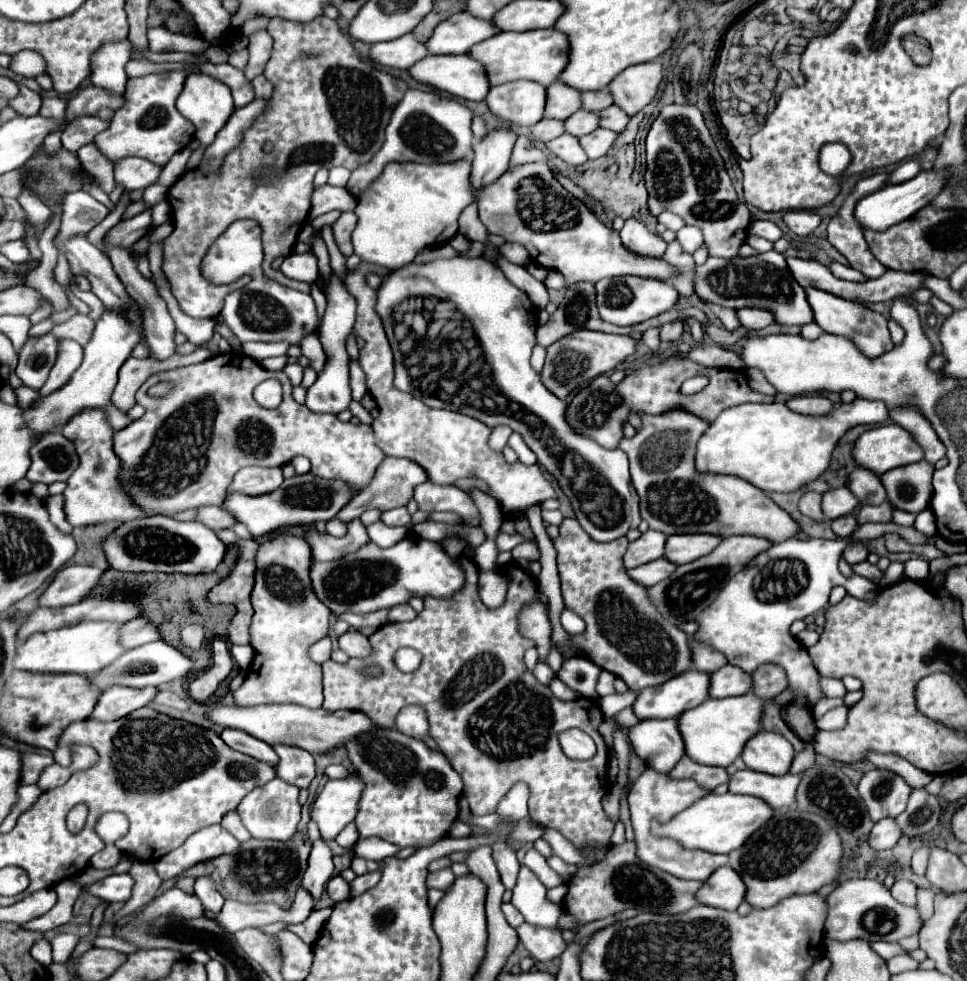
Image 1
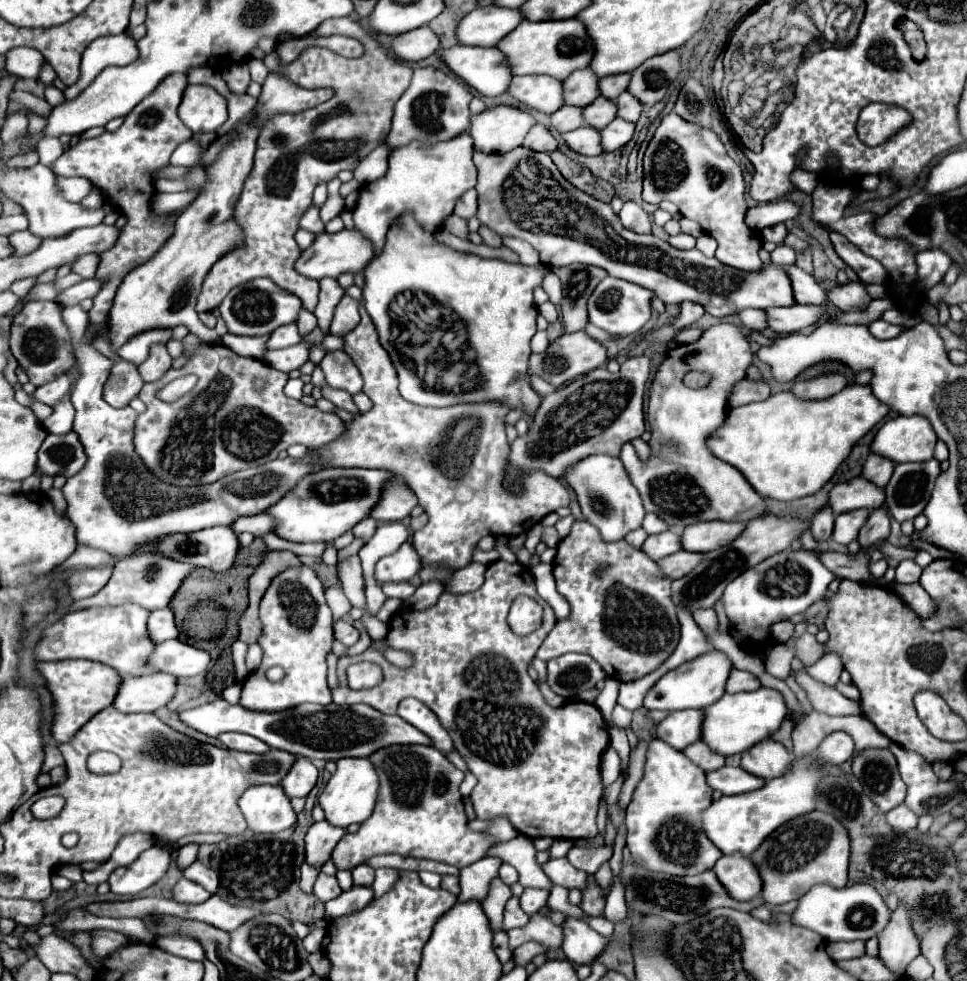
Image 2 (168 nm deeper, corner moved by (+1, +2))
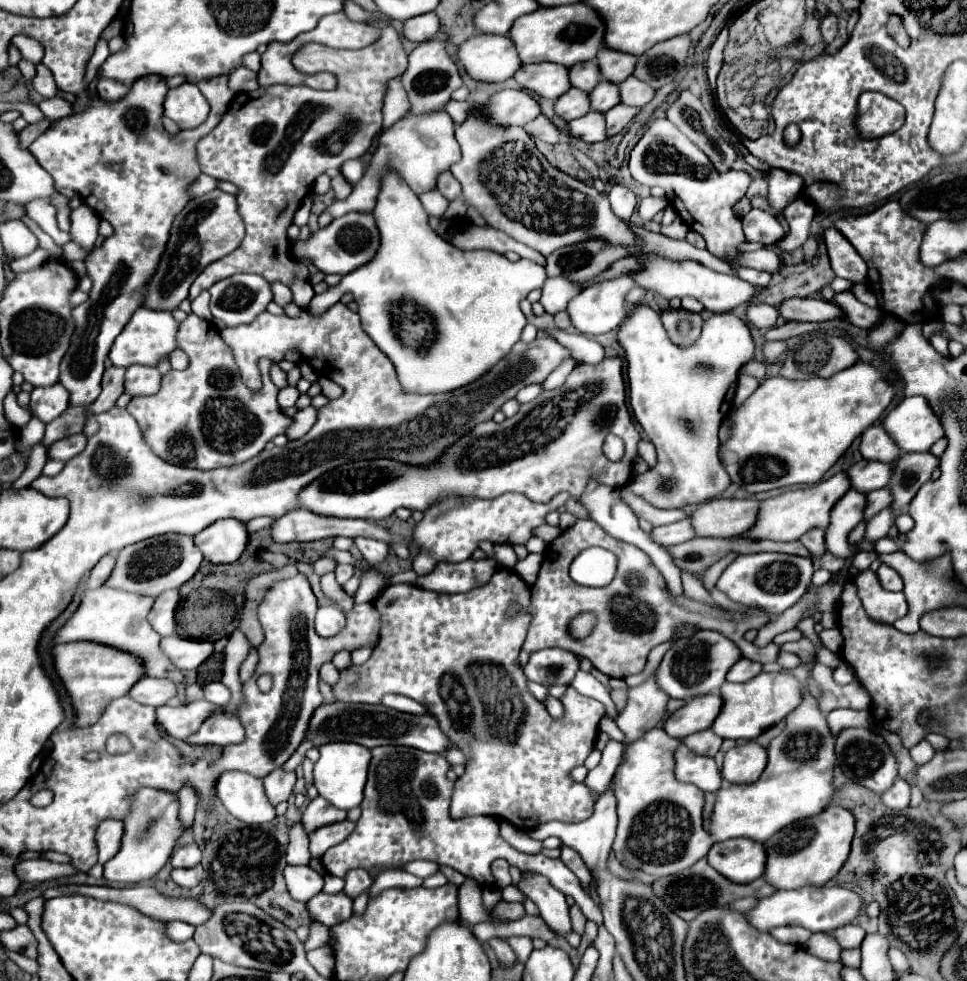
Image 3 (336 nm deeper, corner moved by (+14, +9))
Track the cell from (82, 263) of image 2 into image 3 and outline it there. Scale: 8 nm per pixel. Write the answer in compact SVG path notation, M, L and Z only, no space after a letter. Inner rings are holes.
M82 203L78 209L72 211L70 219L72 219L72 227L70 227L72 241L82 249L92 251L94 241L98 237L98 223L100 223L100 217L96 215L96 211Z

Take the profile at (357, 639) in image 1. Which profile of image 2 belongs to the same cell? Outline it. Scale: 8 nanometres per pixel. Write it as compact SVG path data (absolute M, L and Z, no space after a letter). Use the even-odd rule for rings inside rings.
M337 620L333 624L333 630L335 630L335 638L339 642L343 642L345 646L353 646L359 640L359 630L353 624L345 622L345 620Z

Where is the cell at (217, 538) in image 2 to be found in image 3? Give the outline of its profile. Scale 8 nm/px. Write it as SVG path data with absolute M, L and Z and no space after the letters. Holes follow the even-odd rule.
M236 519L216 521L208 525L208 529L194 535L196 547L204 553L204 557L212 563L234 563L248 541L246 525Z

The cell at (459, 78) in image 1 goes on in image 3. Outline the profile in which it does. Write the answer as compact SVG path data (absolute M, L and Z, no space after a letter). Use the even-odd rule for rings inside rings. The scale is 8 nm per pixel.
M476 35L458 47L458 61L474 81L506 81L520 67L520 59L506 35Z

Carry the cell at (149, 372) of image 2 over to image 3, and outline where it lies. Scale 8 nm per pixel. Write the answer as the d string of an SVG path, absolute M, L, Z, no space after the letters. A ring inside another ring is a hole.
M130 365L126 369L126 393L134 395L154 395L160 389L160 373L156 367Z

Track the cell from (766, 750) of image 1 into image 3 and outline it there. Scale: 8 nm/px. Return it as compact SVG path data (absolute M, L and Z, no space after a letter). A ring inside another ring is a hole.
M756 741L736 745L724 755L722 777L730 783L752 783L762 775L766 757L766 747Z

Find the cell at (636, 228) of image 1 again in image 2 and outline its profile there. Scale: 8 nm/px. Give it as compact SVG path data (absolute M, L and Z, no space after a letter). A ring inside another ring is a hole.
M625 202L619 212L619 218L623 226L633 232L651 232L651 216L635 202Z

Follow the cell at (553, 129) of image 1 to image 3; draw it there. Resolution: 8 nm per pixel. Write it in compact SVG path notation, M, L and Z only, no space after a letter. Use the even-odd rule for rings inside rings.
M570 89L568 93L564 93L560 99L556 99L554 103L554 113L558 117L562 117L564 121L572 121L578 119L582 115L586 115L590 111L590 101L588 101L588 93L580 91L580 89Z

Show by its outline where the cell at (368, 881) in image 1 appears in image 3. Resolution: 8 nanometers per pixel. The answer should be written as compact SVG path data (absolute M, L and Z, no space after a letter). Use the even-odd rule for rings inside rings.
M320 891L306 905L308 905L310 915L318 919L320 923L324 923L326 927L332 927L352 915L352 899L346 897L344 891L340 893Z

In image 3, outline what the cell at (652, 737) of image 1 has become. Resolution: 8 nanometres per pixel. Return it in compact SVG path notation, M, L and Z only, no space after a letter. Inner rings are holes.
M702 695L686 701L684 707L676 709L670 713L662 729L674 737L674 739L684 739L696 731L708 729L712 721L716 719L716 713L720 711L720 697L718 695Z

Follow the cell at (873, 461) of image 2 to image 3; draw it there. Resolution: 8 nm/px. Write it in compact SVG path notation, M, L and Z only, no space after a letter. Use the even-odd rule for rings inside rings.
M872 425L868 431L864 431L860 437L858 449L866 461L892 463L900 455L900 449L888 437L888 433L882 429L882 425Z

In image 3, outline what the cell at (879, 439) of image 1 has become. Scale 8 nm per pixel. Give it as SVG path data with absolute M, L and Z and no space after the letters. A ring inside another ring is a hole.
M906 397L884 417L882 427L902 451L928 451L934 441L944 437L944 429L924 397Z

